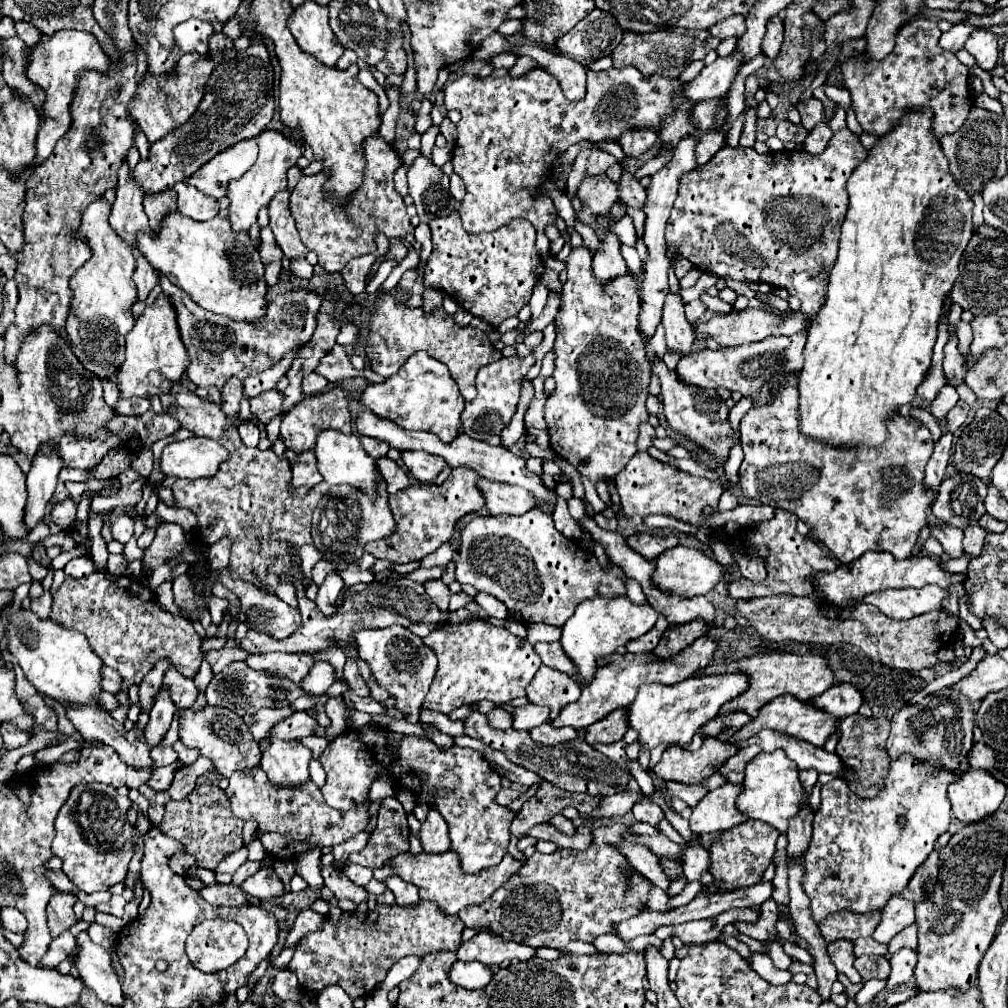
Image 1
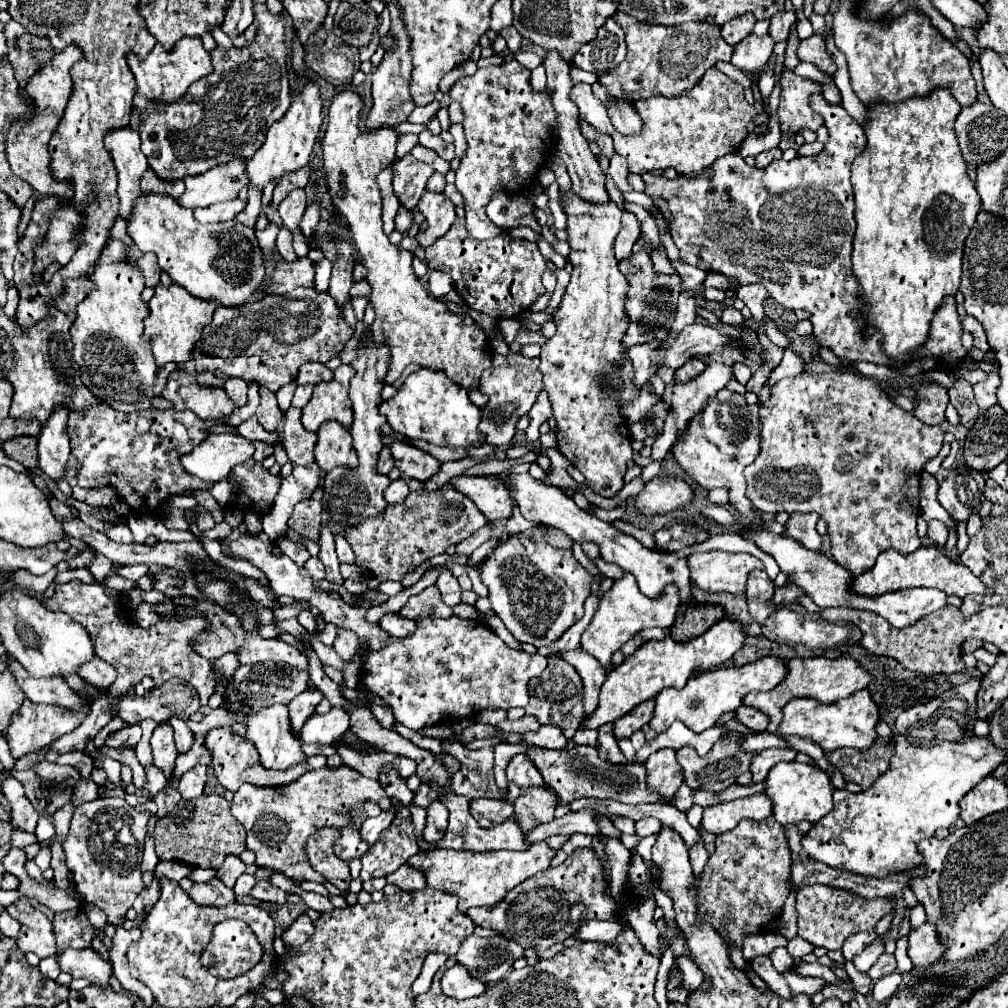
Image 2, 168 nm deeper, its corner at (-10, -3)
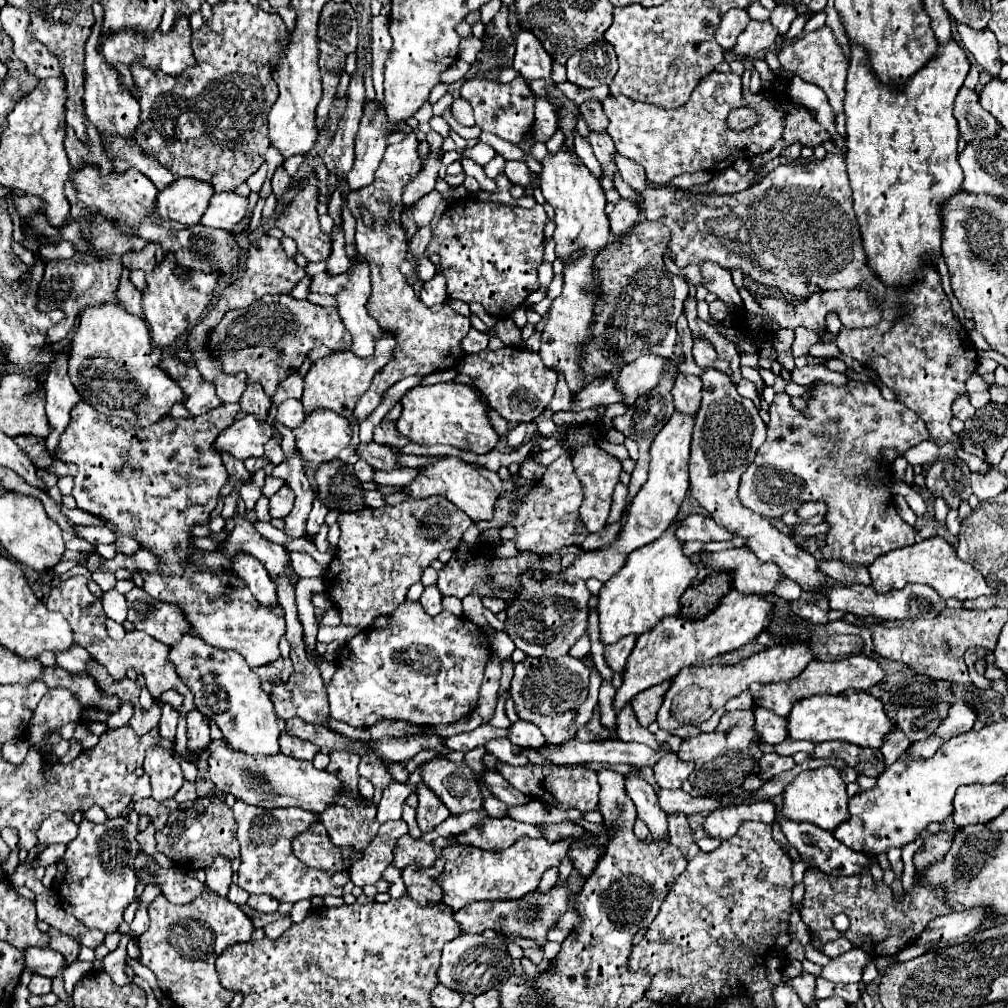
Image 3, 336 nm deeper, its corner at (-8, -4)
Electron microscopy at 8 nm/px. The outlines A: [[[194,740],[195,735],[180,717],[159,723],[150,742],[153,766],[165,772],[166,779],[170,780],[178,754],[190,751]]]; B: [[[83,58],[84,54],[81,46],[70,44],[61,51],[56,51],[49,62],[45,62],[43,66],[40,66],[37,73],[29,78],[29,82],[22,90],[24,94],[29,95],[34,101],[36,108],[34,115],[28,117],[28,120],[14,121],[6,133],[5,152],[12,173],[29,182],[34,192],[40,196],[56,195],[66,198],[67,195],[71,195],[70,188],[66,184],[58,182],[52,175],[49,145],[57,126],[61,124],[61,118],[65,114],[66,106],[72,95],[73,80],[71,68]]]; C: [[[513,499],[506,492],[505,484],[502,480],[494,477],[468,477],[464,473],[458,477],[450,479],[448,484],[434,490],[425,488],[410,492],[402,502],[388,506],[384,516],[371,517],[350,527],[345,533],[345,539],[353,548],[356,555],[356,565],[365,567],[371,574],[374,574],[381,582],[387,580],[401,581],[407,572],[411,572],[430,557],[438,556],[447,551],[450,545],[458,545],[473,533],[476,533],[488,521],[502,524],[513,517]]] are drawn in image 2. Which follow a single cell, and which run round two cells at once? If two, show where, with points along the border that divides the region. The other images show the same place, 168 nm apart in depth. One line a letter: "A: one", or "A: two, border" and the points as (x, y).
A: two, border (170, 722), (173, 729), (174, 745), (178, 753)
B: one
C: two, border (448, 484), (452, 484), (465, 494), (488, 520)

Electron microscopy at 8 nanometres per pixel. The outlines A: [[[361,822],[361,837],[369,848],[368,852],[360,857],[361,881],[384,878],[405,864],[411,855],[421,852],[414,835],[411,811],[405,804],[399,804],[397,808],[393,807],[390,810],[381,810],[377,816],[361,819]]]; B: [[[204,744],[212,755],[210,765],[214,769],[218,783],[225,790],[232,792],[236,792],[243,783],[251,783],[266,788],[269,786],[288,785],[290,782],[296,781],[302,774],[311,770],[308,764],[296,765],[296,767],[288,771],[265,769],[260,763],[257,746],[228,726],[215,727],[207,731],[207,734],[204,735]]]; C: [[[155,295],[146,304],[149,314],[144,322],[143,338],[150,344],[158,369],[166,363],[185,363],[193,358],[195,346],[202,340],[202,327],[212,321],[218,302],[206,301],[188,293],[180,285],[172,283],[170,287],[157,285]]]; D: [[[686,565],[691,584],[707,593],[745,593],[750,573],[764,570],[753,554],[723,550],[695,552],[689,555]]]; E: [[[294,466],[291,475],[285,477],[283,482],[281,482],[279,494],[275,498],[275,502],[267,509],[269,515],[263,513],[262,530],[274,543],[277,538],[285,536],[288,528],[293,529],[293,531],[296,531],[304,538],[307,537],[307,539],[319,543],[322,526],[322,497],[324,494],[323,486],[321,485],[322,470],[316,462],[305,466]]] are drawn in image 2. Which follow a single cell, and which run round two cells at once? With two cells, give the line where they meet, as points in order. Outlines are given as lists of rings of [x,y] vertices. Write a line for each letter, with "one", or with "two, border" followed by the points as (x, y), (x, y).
A: two, border (396, 808), (389, 826), (369, 849)
B: one
C: one
D: one
E: two, border (320, 484), (307, 498), (300, 500), (293, 507), (287, 519), (288, 527)

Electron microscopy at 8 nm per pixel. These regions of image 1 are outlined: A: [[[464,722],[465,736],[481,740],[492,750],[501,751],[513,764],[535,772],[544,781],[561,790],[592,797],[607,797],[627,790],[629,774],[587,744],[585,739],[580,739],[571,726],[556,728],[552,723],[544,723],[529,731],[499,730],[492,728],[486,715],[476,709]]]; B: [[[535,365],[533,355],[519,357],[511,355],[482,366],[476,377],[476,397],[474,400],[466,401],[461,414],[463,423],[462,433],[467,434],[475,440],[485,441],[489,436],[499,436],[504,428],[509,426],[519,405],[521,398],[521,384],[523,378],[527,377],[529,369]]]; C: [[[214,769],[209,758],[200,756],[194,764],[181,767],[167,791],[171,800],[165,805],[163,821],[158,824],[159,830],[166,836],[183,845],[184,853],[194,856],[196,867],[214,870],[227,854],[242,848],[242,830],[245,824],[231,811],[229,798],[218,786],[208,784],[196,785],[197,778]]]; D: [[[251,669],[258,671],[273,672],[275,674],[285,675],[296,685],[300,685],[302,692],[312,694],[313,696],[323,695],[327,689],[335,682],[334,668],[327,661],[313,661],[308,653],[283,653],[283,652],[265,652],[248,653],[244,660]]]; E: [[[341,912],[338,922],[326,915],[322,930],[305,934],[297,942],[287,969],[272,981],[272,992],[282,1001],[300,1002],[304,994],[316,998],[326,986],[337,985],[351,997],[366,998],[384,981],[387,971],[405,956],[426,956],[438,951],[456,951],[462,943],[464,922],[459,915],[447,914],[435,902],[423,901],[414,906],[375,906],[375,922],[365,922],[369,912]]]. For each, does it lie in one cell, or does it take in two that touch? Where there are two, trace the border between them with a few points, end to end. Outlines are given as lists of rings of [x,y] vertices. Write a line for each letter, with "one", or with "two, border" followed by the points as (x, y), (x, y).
A: two, border (528, 731), (528, 734), (535, 741), (545, 745), (571, 741), (577, 737)
B: one
C: two, border (196, 785), (185, 797), (177, 800), (171, 799)
D: two, border (314, 662), (302, 678), (300, 684)
E: two, border (287, 969), (296, 976), (298, 985), (304, 993)

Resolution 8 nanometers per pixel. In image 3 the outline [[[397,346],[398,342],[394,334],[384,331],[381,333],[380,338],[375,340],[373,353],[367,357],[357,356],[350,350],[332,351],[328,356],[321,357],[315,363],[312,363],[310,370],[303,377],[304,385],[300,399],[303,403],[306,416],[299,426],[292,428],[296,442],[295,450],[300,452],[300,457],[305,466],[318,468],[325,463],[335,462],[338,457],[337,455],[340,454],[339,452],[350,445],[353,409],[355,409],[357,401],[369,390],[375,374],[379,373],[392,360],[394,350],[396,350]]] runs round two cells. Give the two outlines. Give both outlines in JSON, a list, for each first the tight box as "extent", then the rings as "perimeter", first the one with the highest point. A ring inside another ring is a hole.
[{"extent":[300,331,398,420],"perimeter":[[[384,331],[380,338],[375,340],[373,353],[367,357],[360,357],[346,350],[332,351],[328,356],[316,360],[303,377],[304,385],[300,401],[303,403],[304,413],[309,414],[316,409],[327,409],[352,420],[357,401],[367,393],[375,374],[392,360],[397,346],[398,342],[394,334]]]},{"extent":[292,409,352,468],"perimeter":[[[316,409],[313,412],[306,414],[304,420],[301,421],[299,426],[292,428],[296,442],[296,451],[300,452],[300,457],[305,466],[314,466],[316,468],[321,467],[325,463],[332,463],[337,460],[337,455],[340,454],[344,448],[347,448],[351,442],[351,429],[352,420],[345,418],[345,416],[339,415],[332,410]]]}]

